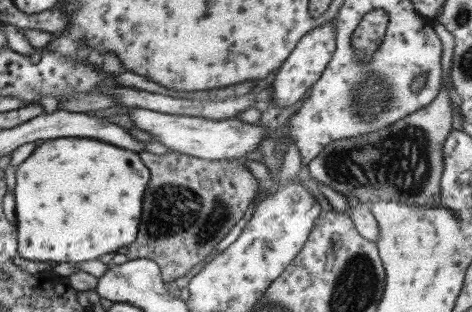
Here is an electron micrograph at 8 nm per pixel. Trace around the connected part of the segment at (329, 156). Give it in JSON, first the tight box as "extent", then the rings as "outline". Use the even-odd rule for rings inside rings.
{"extent":[307,21,453,208],"outline":[[[437,21],[432,22],[432,26],[434,32],[438,35],[440,42],[442,43],[442,54],[441,54],[441,81],[440,81],[440,88],[438,94],[435,96],[435,99],[425,105],[425,107],[416,109],[413,113],[410,113],[408,116],[402,117],[389,125],[383,126],[381,129],[377,131],[370,131],[369,133],[364,133],[363,136],[355,136],[355,137],[348,137],[347,140],[335,140],[332,141],[331,144],[327,145],[319,153],[319,156],[315,157],[312,161],[309,161],[307,166],[307,171],[309,172],[309,176],[315,179],[319,184],[325,185],[331,190],[338,192],[339,194],[343,195],[344,197],[351,196],[351,198],[355,198],[361,203],[373,203],[373,202],[401,202],[403,204],[409,204],[411,206],[421,206],[421,208],[425,208],[425,206],[431,206],[431,204],[435,204],[437,200],[439,200],[439,179],[441,178],[442,168],[443,168],[443,154],[442,154],[442,145],[443,142],[446,140],[447,134],[451,130],[451,105],[449,103],[449,98],[447,95],[449,94],[448,91],[450,90],[449,83],[447,83],[447,79],[449,79],[449,70],[450,70],[450,61],[452,58],[452,51],[453,51],[453,36]]]}

